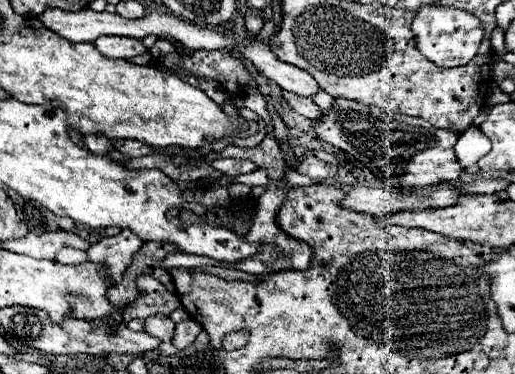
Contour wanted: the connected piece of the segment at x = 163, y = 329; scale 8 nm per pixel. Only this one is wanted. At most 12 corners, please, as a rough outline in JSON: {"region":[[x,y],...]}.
{"region":[[166,315],[144,319],[144,331],[158,337],[160,355],[170,356],[176,323]]}

